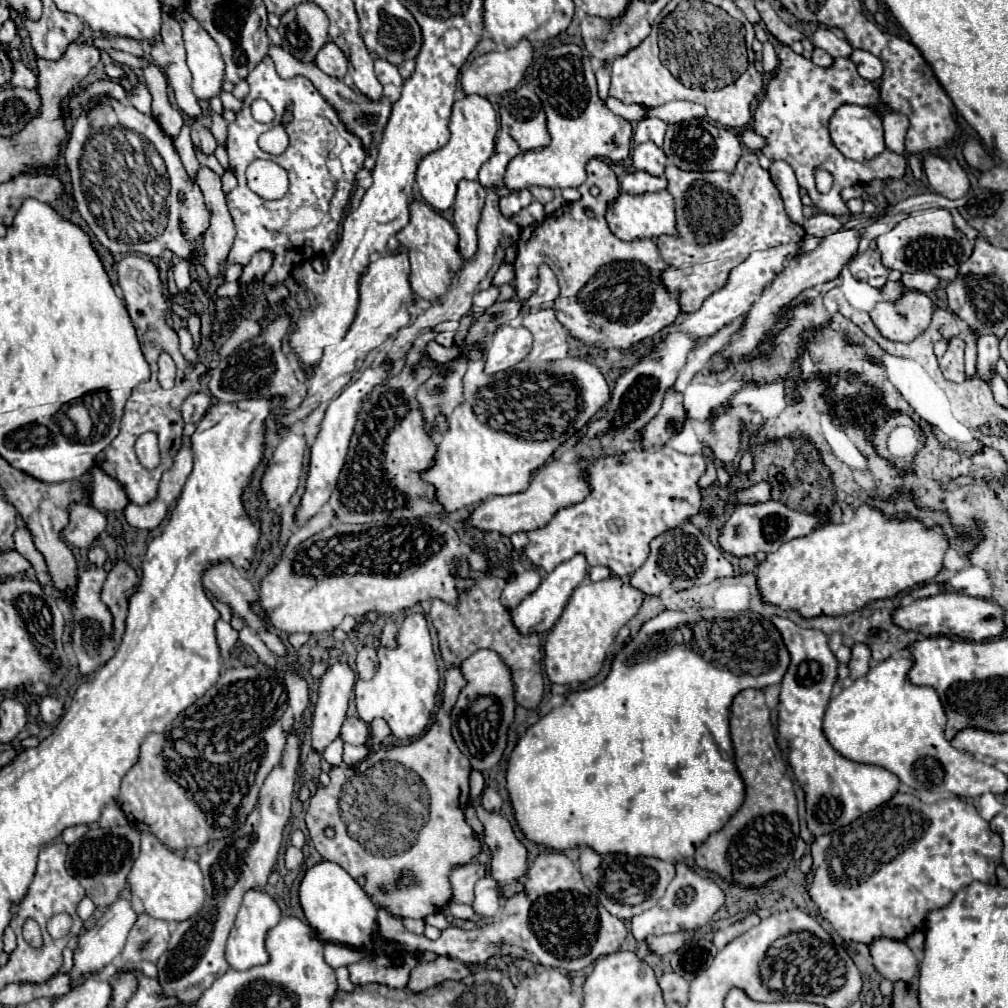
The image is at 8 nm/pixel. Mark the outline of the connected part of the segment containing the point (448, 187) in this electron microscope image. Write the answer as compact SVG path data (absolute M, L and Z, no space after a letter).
M464 96L454 102L452 116L450 116L450 140L444 148L428 154L422 158L416 170L416 182L420 188L422 198L438 212L448 210L454 204L456 184L460 180L478 180L480 166L494 154L496 146L496 132L498 132L498 116L492 104L482 96Z

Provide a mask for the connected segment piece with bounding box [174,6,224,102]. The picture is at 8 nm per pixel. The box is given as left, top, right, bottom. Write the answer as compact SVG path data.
M184 6L176 8L174 16L182 24L184 32L188 68L192 72L192 92L198 100L210 102L220 94L224 80L224 60L220 48Z

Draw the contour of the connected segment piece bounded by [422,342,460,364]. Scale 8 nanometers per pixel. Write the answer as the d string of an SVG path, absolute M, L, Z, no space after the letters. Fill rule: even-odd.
M430 342L428 346L426 346L426 350L428 350L428 356L430 356L430 360L422 360L422 364L424 362L450 362L452 358L456 358L460 352L458 352L458 348L454 346L454 350L448 350L448 348L444 348L444 346L440 346L438 342Z

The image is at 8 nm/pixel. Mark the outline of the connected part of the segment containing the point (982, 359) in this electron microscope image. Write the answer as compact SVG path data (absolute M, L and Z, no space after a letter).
M980 336L978 338L978 374L984 382L990 382L996 372L996 362L1000 360L998 340L996 336Z

